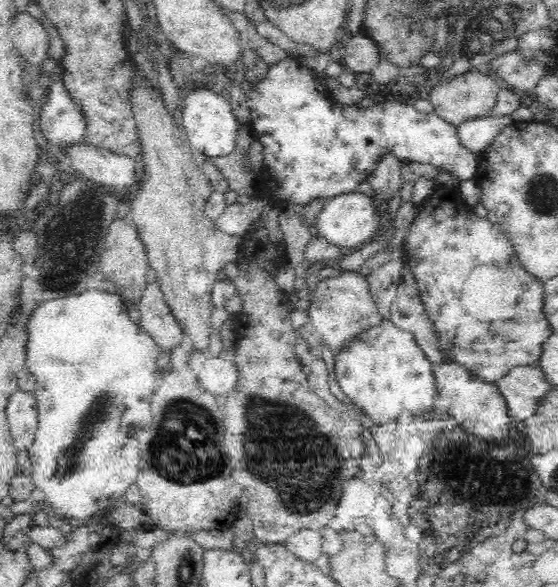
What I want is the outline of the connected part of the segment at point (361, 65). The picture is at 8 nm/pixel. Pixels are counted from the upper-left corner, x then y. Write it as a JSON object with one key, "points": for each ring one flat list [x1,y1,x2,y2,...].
{"points":[[362,33,349,35,342,44,345,69,350,73,368,73,380,64,381,54,376,43]]}

